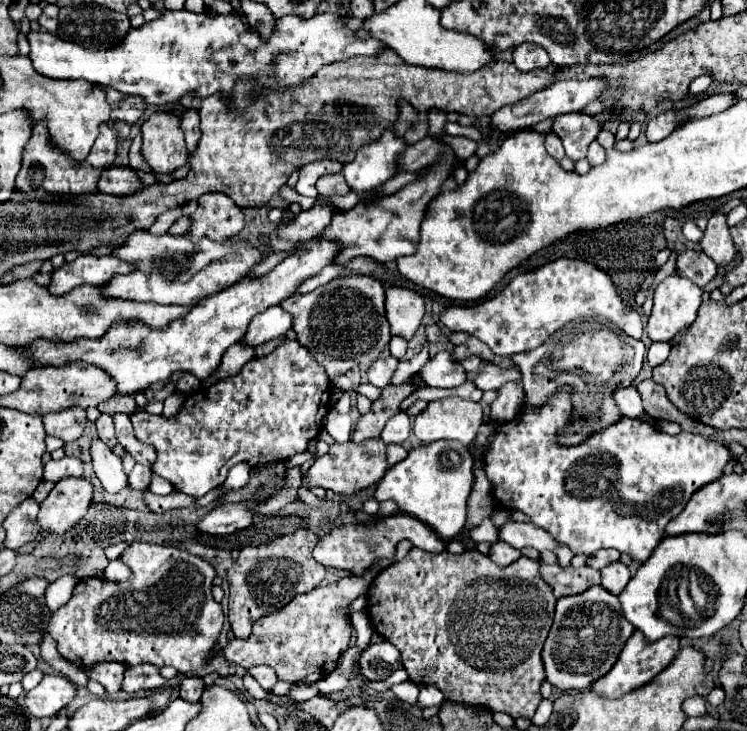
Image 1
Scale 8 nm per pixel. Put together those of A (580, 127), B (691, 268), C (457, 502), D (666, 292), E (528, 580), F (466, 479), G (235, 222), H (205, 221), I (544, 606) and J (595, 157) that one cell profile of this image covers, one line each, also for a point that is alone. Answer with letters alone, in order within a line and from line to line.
A
B
C F
D
E I
G H
J

